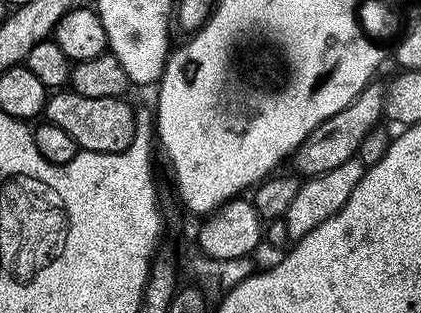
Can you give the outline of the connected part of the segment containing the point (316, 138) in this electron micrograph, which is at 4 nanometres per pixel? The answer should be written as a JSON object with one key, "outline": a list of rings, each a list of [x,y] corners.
{"outline":[[[378,84],[365,86],[360,92],[360,96],[356,96],[356,100],[352,100],[352,104],[348,104],[348,108],[340,108],[340,112],[336,112],[336,116],[328,116],[328,120],[324,120],[324,124],[320,124],[309,136],[304,140],[304,144],[300,144],[300,148],[295,150],[292,155],[292,163],[299,170],[299,175],[305,176],[307,179],[317,177],[319,174],[331,172],[349,158],[355,157],[363,143],[364,136],[371,133],[375,129],[374,126],[378,121],[384,118],[384,90],[378,87]]]}

